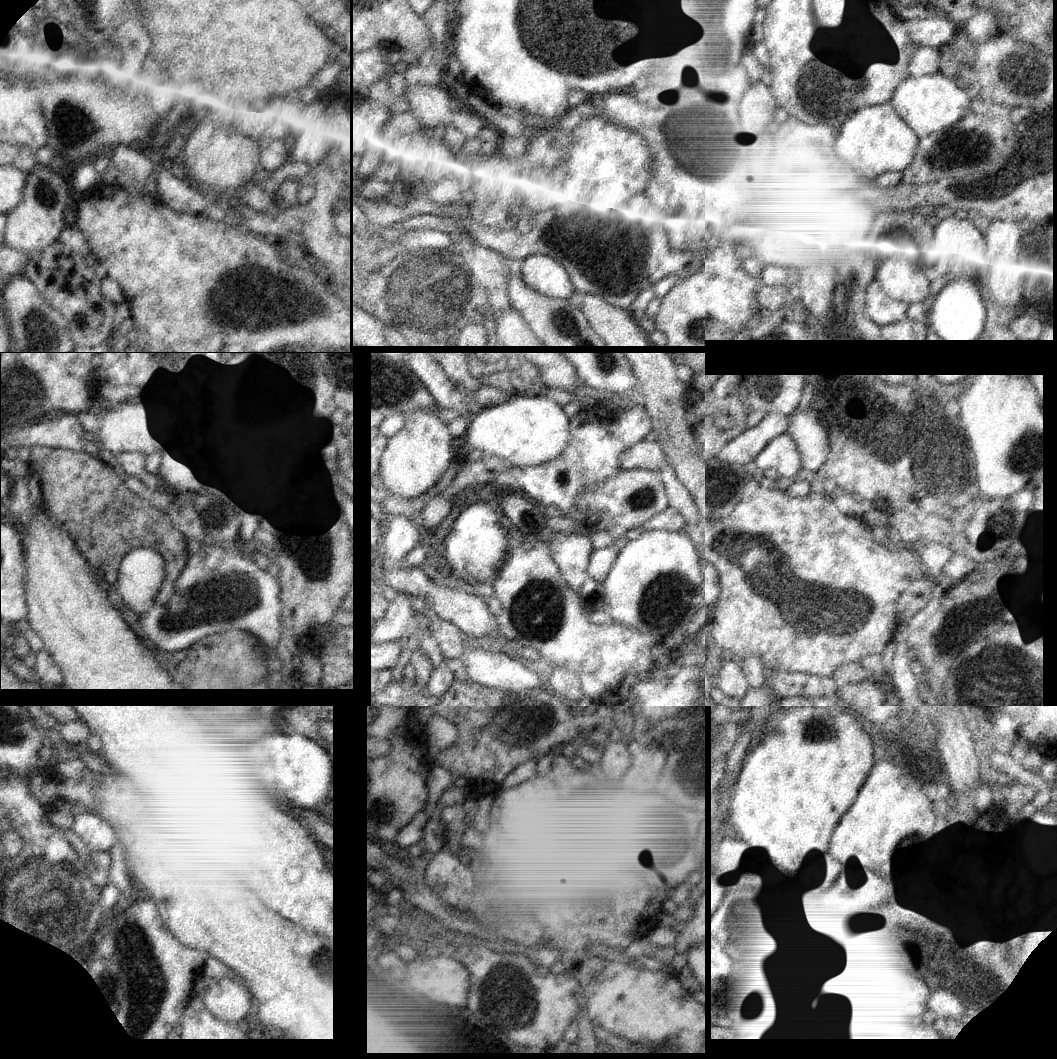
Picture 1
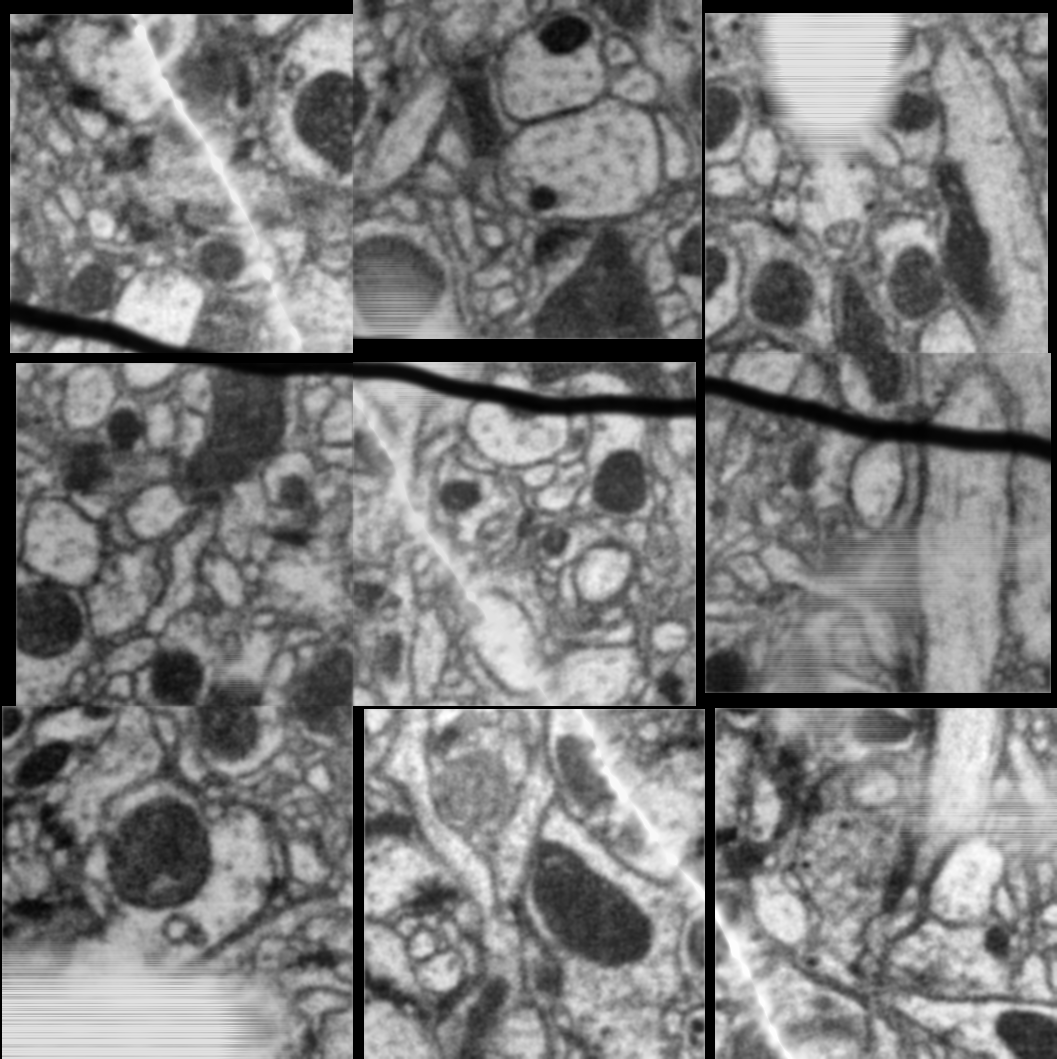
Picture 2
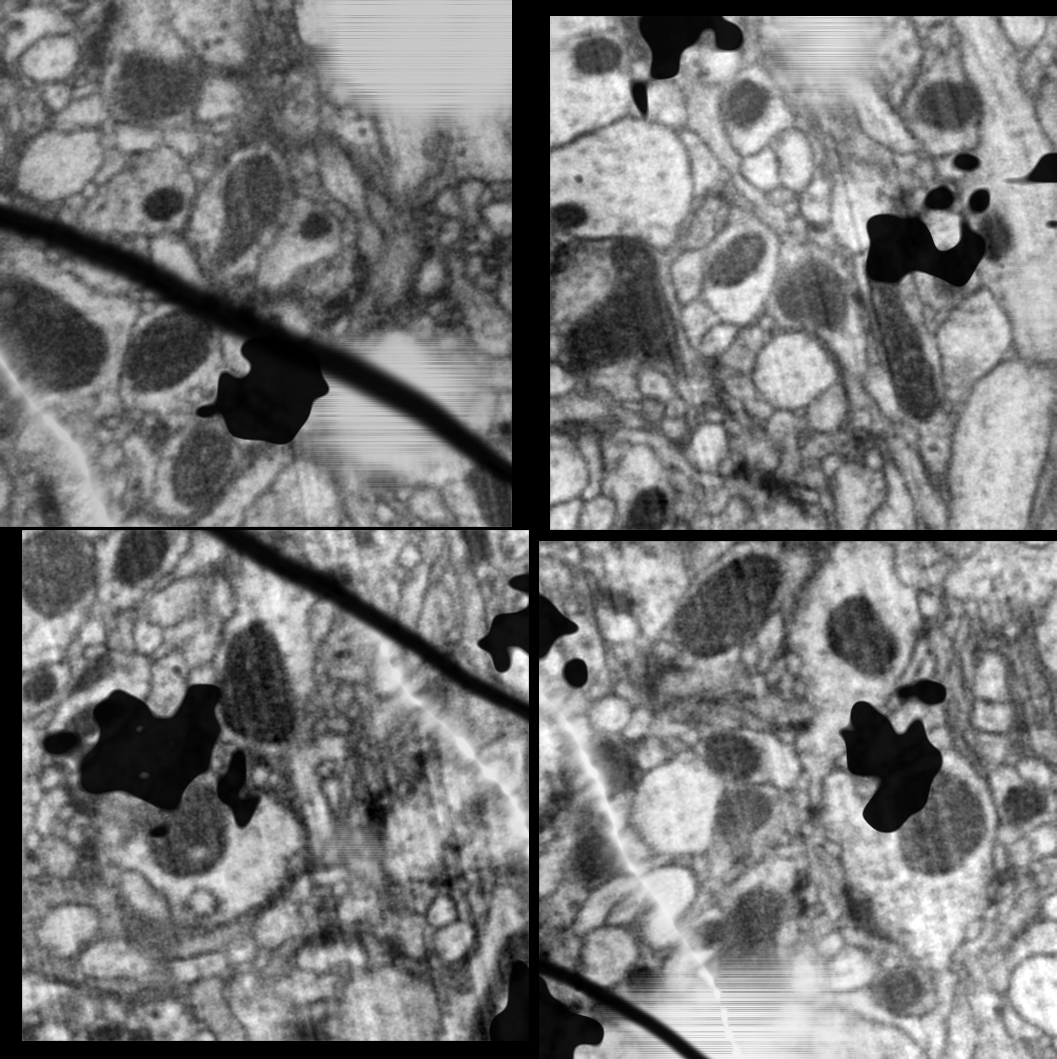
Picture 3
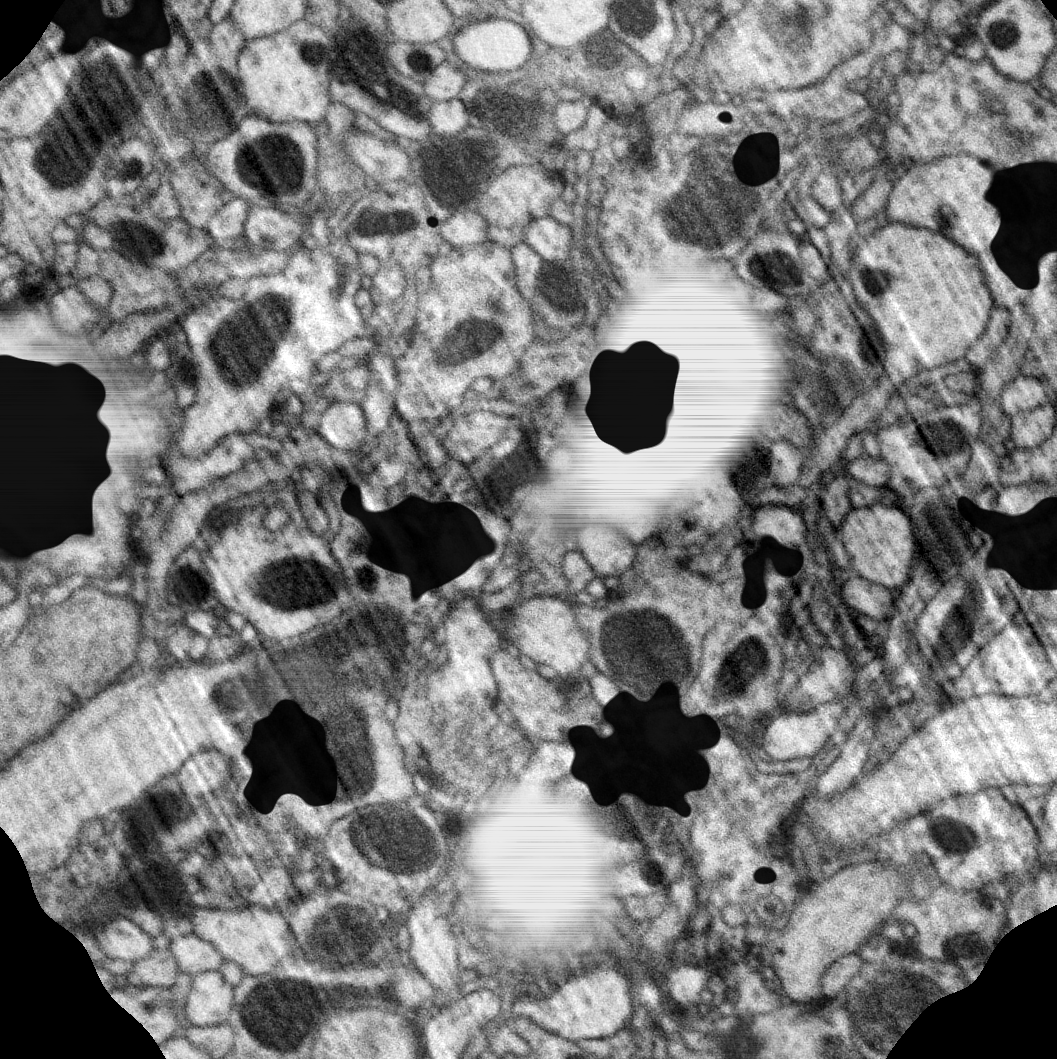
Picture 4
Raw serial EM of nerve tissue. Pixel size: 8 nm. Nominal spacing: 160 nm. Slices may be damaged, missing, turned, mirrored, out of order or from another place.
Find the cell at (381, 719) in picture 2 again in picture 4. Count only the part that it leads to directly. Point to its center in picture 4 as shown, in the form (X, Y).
(343, 426)

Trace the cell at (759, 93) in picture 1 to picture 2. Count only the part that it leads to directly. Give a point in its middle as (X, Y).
(129, 658)

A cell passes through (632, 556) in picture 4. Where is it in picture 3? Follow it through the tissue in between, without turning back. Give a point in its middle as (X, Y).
(51, 59)

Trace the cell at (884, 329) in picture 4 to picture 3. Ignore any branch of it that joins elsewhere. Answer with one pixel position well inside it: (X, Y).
(631, 179)

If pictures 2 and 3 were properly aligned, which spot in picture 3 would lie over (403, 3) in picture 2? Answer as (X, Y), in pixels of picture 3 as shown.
(943, 554)

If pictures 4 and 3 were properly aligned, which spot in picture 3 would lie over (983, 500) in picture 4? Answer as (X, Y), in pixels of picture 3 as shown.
(822, 258)

